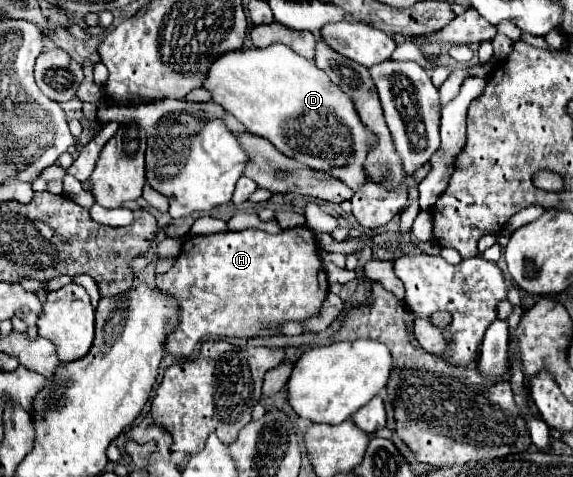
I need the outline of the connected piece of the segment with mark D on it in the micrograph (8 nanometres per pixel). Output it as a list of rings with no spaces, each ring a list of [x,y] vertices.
[[[276,43],[264,49],[234,49],[222,53],[202,85],[212,93],[212,101],[232,113],[248,133],[268,139],[288,157],[338,177],[350,189],[366,183],[362,163],[370,147],[376,145],[374,135],[362,125],[350,97],[334,85],[314,61]]]

